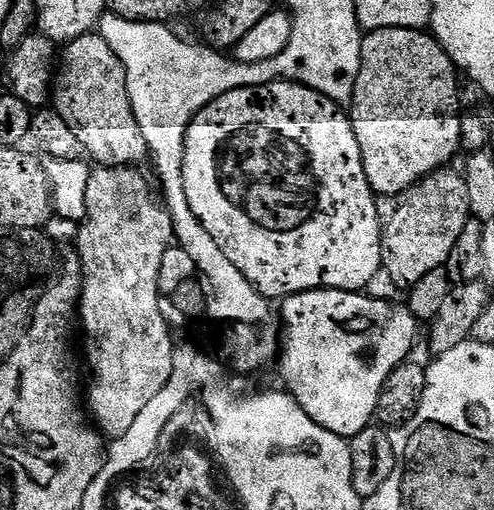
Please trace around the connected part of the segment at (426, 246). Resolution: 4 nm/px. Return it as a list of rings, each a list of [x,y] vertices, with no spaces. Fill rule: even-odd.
[[[444,168],[421,179],[417,185],[410,186],[405,192],[392,194],[386,199],[385,213],[381,218],[383,228],[383,269],[389,271],[399,288],[412,288],[434,269],[446,267],[450,253],[464,232],[466,222],[471,218],[469,188],[467,179],[458,169]]]

